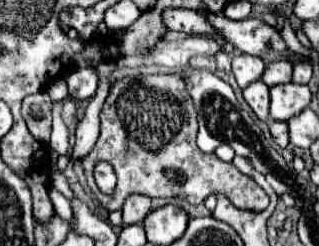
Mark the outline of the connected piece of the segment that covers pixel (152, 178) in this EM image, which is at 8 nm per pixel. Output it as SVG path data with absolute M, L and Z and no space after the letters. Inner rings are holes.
M160 74L160 76L140 76L140 78L124 78L118 80L116 84L110 86L110 94L102 106L100 112L100 138L94 144L92 152L84 156L82 168L86 182L94 196L98 198L100 206L106 210L120 210L124 198L130 192L144 194L148 198L184 198L190 204L202 204L210 194L224 192L228 200L232 200L234 206L242 210L254 210L260 212L268 206L268 194L246 174L242 174L238 168L234 168L232 162L222 162L216 154L204 154L196 146L196 134L198 134L198 124L196 124L196 110L192 108L192 100L184 88L184 80L176 74ZM96 160L106 160L114 166L118 184L112 196L106 196L98 192L92 168Z

